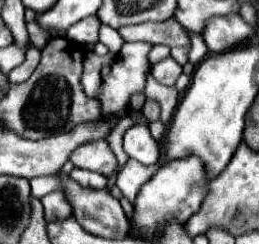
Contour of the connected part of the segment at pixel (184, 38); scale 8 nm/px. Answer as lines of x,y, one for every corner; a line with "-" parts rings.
172,17
162,23
140,23
128,25
118,29
125,42
144,41
144,43
162,43
172,49
172,57
178,63
188,61
188,51
190,51
190,39
182,25

